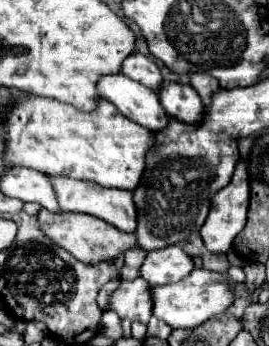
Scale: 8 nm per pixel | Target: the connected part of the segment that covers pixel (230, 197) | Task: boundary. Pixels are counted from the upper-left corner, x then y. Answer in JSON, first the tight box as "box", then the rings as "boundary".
{"box":[199,161,249,253],"boundary":[[[239,161],[235,175],[211,201],[211,211],[205,225],[199,229],[205,247],[211,253],[227,253],[233,239],[247,223],[249,181],[245,177],[245,161]]]}

